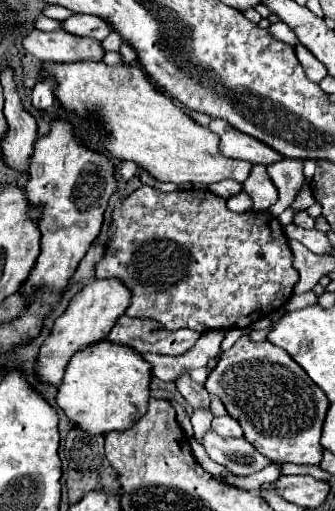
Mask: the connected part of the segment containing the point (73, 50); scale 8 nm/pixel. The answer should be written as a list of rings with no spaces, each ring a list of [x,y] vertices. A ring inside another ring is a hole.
[[[29,31],[23,37],[23,47],[27,53],[41,61],[71,63],[71,61],[101,61],[103,47],[99,41],[89,37],[75,37],[67,31]]]

